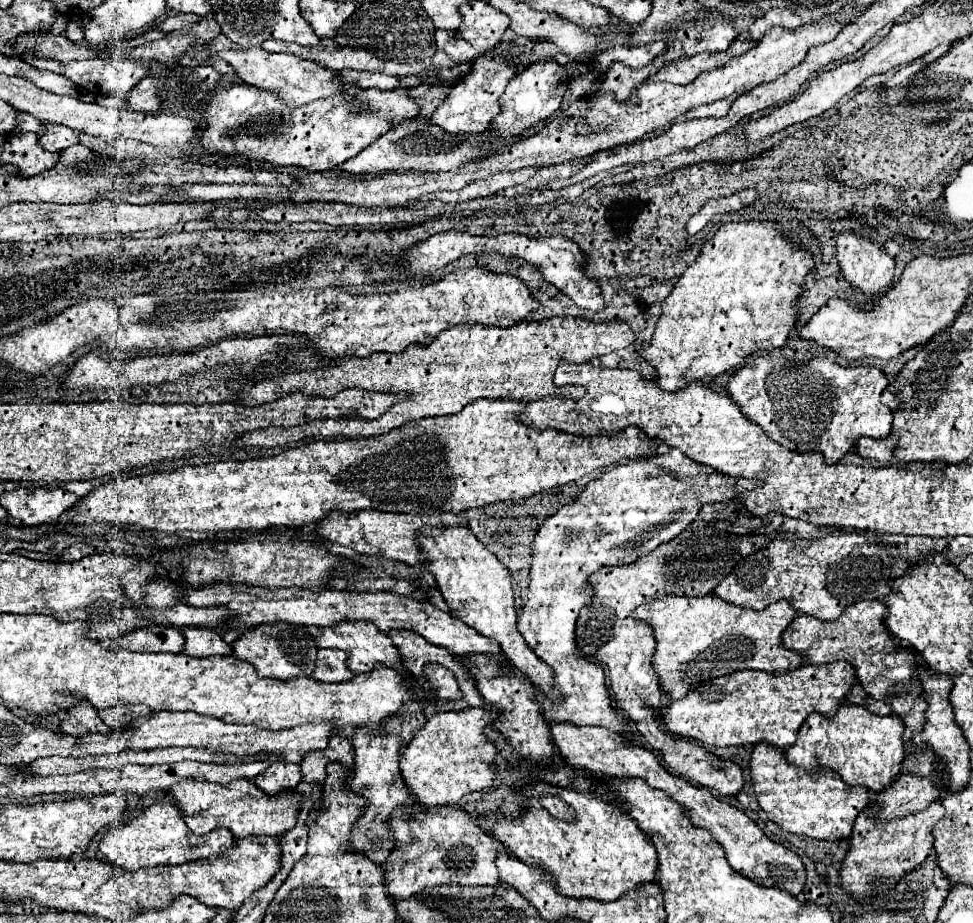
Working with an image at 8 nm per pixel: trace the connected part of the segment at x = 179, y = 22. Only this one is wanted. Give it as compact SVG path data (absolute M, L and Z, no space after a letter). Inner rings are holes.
M177 13L177 15L171 15L171 17L167 17L165 21L157 23L155 29L161 29L161 31L169 33L169 31L175 31L175 29L181 29L181 27L189 27L189 25L191 25L193 21L197 21L197 19L199 19L197 15L183 15L183 13Z

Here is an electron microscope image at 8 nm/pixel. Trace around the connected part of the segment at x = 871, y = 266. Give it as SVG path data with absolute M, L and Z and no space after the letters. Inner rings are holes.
M845 231L837 237L837 259L839 259L839 267L843 277L847 279L847 283L853 287L853 295L855 295L855 303L857 307L865 307L873 297L883 295L891 285L893 285L893 269L895 269L895 261L877 245L871 243L867 239L857 237L851 231Z

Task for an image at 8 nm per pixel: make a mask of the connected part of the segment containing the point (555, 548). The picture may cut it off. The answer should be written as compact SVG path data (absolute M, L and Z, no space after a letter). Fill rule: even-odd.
M670 449L663 455L649 459L631 461L627 465L613 467L613 471L589 481L583 489L583 495L575 499L575 503L561 507L555 515L551 515L539 529L533 541L533 563L531 563L531 585L527 603L521 609L521 617L517 621L517 629L527 641L527 645L535 651L535 655L545 661L553 669L555 687L559 689L563 703L553 703L541 689L535 687L535 701L541 705L541 713L547 723L573 723L573 725L593 725L605 727L609 731L619 733L627 743L631 741L631 727L623 721L615 709L611 707L609 693L605 689L603 671L597 671L593 663L587 663L577 653L575 627L577 617L583 607L587 607L593 599L593 587L589 585L589 575L601 569L603 565L629 565L637 561L639 555L647 555L655 551L661 543L669 543L675 539L685 527L695 521L703 503L725 503L735 499L745 489L755 489L761 483L741 477L723 475L709 465L689 461L679 449Z

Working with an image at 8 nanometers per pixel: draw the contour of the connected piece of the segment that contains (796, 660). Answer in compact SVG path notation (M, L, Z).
M717 595L705 597L663 597L647 601L633 611L635 619L651 623L657 649L653 667L659 675L659 685L673 699L685 695L701 673L727 675L739 669L761 669L769 673L785 673L805 665L805 657L783 645L783 633L797 617L789 599L779 599L773 605L755 611L735 607Z

